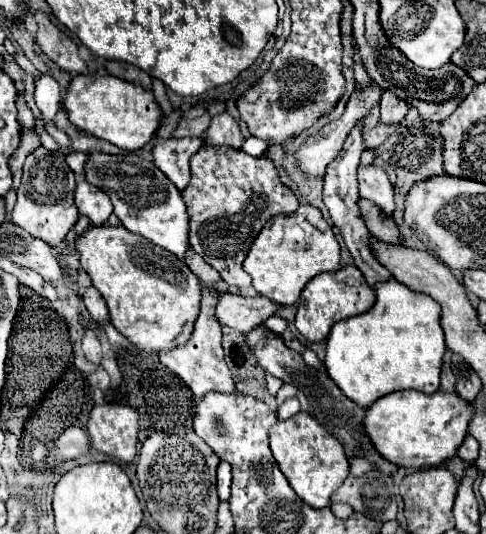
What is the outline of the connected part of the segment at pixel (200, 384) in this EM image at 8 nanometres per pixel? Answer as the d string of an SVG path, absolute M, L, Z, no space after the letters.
M191 247L189 251L185 253L185 263L187 267L203 281L203 299L201 299L201 313L195 321L195 331L191 335L191 339L181 345L181 347L175 347L171 351L161 351L159 353L159 361L171 369L173 373L177 373L187 385L189 389L193 391L195 397L201 397L209 391L217 391L217 393L235 393L235 383L233 379L229 377L229 367L223 359L223 347L221 347L221 325L215 317L215 307L219 303L219 295L217 295L217 287L215 283L221 279L221 275L209 265L205 263Z

